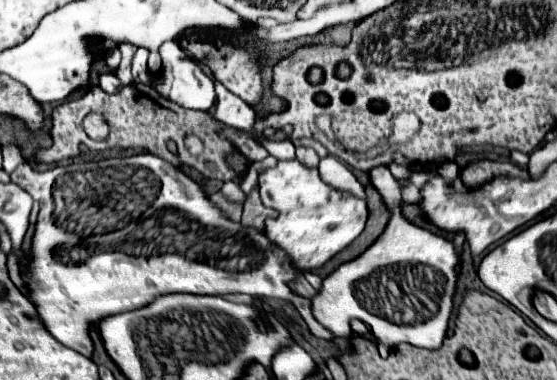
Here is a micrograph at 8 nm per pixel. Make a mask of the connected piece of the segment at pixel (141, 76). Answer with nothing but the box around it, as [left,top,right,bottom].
[133,48,153,82]

